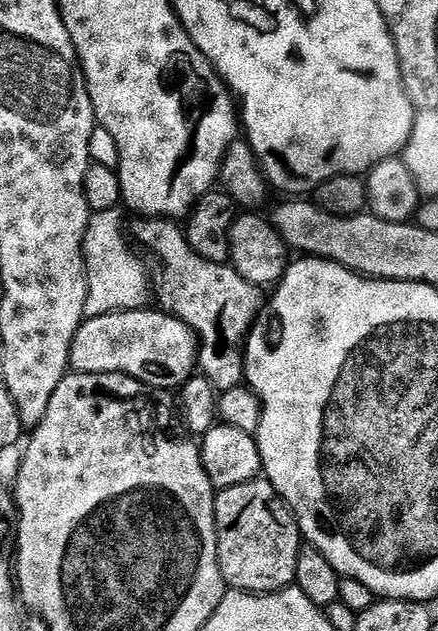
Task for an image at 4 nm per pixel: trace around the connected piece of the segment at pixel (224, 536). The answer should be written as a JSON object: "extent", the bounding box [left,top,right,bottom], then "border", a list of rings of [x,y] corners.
{"extent":[215,477,301,594],"border":[[[266,477],[220,489],[215,496],[217,556],[224,582],[245,594],[275,594],[295,581],[301,545],[291,507]]]}

